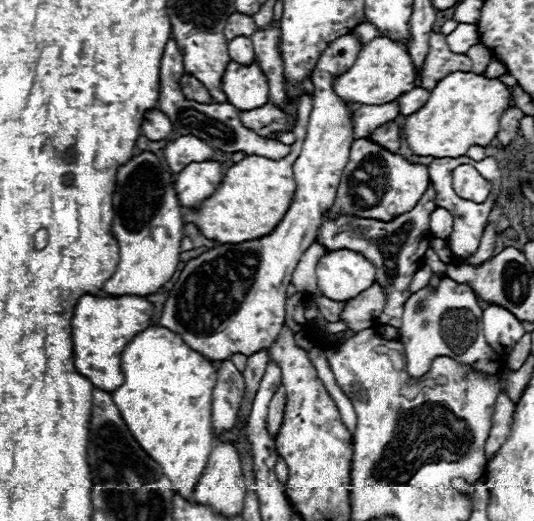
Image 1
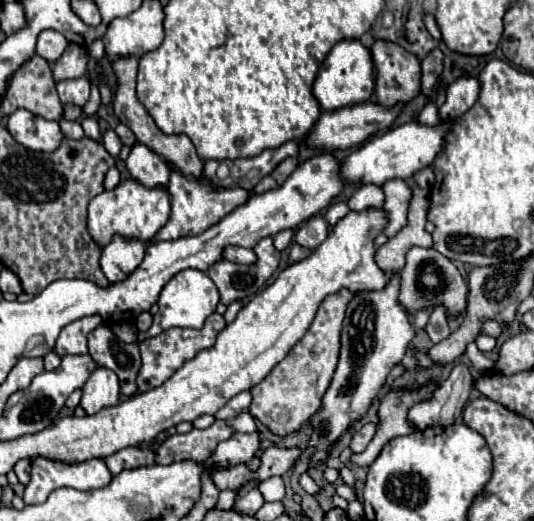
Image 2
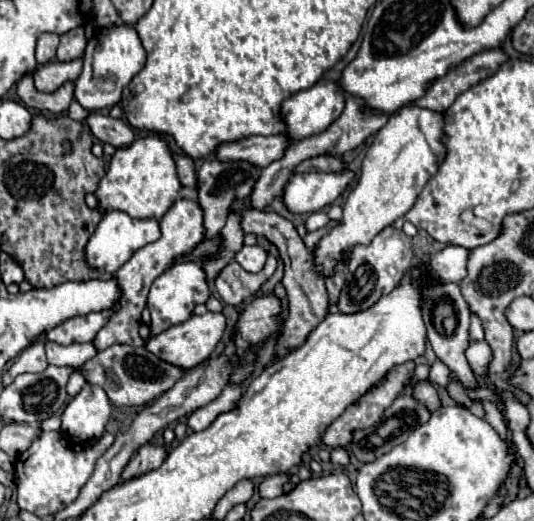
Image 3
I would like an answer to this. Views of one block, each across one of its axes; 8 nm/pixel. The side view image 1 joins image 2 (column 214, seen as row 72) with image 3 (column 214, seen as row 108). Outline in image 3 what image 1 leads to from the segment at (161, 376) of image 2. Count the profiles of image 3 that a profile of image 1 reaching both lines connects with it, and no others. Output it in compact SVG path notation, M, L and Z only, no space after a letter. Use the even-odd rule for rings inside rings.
M206 312L202 316L190 316L186 322L170 326L162 334L152 336L146 342L146 348L152 354L156 354L158 358L162 358L162 360L166 360L166 362L170 362L174 366L190 370L190 368L198 366L200 362L204 362L206 358L210 358L210 354L214 352L216 344L222 340L224 328L226 328L226 318L220 312Z

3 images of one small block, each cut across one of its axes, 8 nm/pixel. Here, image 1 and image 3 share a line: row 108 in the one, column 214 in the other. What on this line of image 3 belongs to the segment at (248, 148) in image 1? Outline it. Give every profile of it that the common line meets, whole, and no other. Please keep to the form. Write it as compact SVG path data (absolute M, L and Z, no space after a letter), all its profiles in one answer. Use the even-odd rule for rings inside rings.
M208 158L202 164L202 168L198 170L198 204L202 208L202 224L206 240L216 238L220 234L220 228L226 222L232 202L250 196L250 190L258 180L258 172L260 170L256 166L250 166L250 162L214 162L214 158Z

